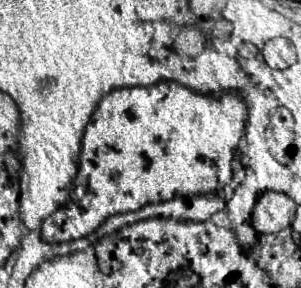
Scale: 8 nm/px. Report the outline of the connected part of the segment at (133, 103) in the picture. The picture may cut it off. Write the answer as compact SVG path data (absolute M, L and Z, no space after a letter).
M157 82L153 86L117 88L103 96L81 140L79 172L73 180L69 200L51 216L43 220L41 238L45 242L67 242L83 238L97 230L97 226L121 212L139 210L145 204L171 200L175 196L219 192L231 178L233 150L245 134L247 104L237 92L219 94L217 102L209 102L209 94L193 92L175 82Z

